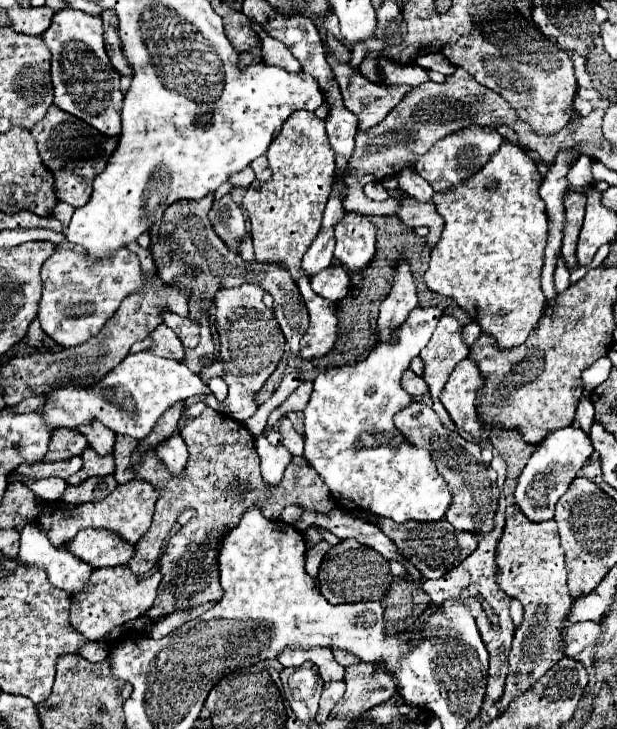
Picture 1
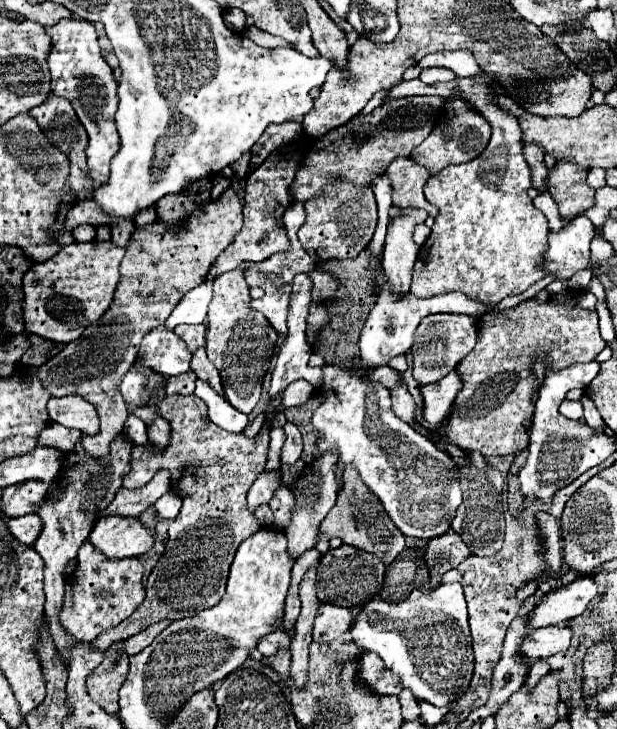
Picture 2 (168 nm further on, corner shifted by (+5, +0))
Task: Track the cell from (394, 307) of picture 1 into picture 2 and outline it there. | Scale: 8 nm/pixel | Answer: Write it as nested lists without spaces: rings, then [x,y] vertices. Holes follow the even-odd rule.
[[[401,209],[399,217],[389,221],[383,267],[387,271],[391,289],[395,295],[409,293],[413,265],[417,261],[419,247],[413,241],[415,225],[425,223],[429,213],[425,209]]]

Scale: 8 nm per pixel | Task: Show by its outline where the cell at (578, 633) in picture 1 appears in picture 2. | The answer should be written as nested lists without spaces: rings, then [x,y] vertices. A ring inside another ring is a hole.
[[[541,627],[527,635],[519,647],[519,653],[531,659],[545,659],[559,651],[565,651],[571,641],[571,629],[565,627]]]

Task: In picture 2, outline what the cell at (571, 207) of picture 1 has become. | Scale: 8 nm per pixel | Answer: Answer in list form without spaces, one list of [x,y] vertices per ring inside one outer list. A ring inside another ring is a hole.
[[[557,161],[549,171],[547,187],[563,219],[581,215],[595,205],[595,189],[587,185],[587,169],[577,169],[569,161]]]

